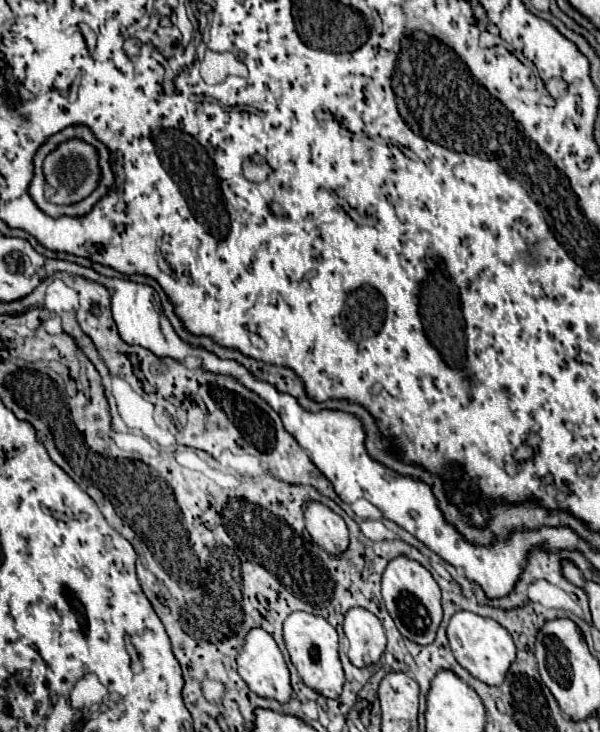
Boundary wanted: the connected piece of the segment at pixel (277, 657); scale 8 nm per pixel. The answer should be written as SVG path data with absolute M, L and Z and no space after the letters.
M252 628L244 638L244 646L240 648L240 654L236 660L238 660L238 674L250 686L250 690L254 690L258 696L276 698L278 702L288 702L292 698L290 672L286 668L286 662L282 658L278 644L268 632L264 632L262 628Z

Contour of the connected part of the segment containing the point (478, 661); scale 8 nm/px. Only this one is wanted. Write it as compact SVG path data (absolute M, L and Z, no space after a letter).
M458 610L448 622L446 636L448 636L450 648L462 668L466 668L474 678L478 678L490 686L500 686L500 682L506 676L508 666L516 658L516 648L514 648L512 636L504 626L500 626L492 618L484 618L480 614L468 612L468 610Z

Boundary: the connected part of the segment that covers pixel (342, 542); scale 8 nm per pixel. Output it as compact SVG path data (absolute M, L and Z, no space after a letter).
M310 500L304 510L304 520L310 536L326 552L340 554L348 548L348 528L344 520L322 502Z

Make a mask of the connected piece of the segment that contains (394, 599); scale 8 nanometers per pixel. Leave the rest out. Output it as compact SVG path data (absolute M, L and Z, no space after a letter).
M402 554L390 560L382 576L382 598L388 614L392 616L392 620L396 622L396 628L404 638L422 646L434 642L436 630L442 620L440 586L420 562L410 560L408 556L402 556Z

